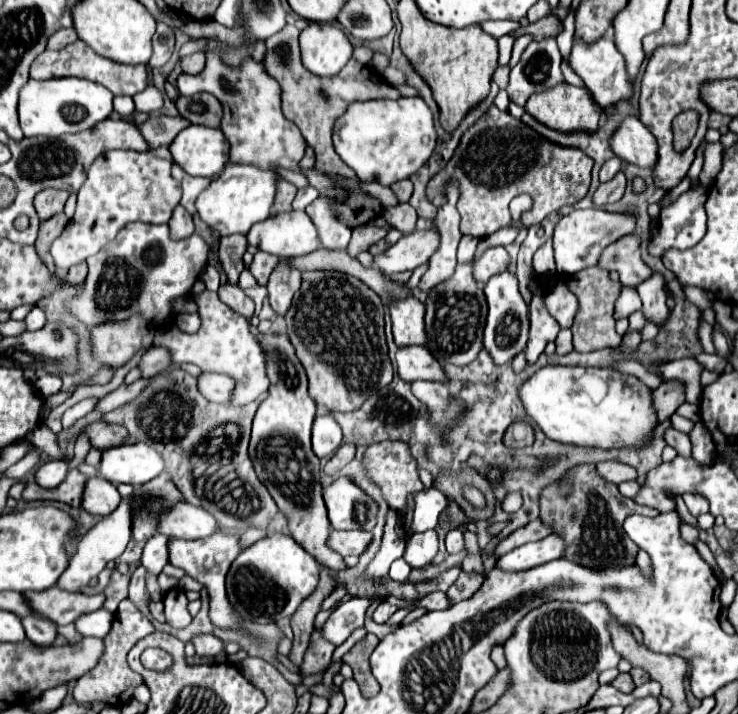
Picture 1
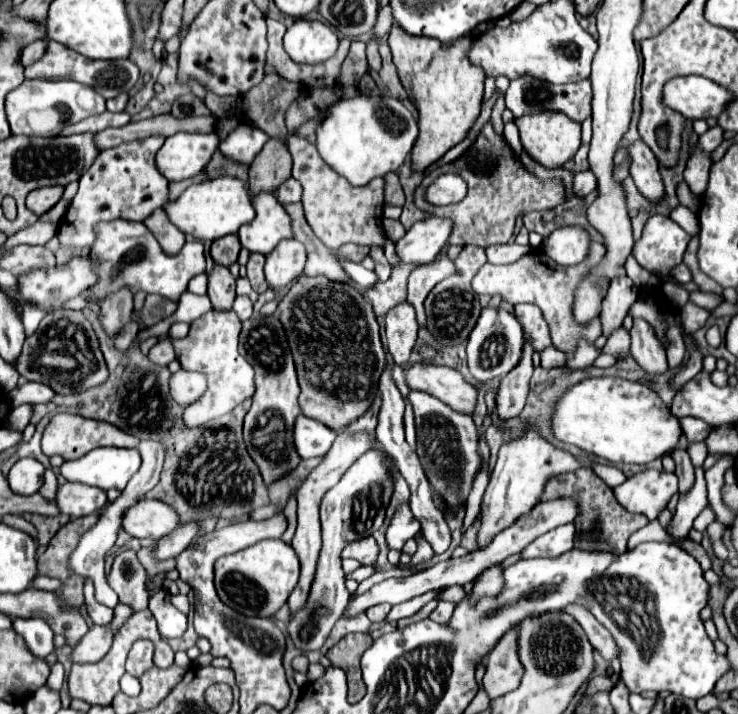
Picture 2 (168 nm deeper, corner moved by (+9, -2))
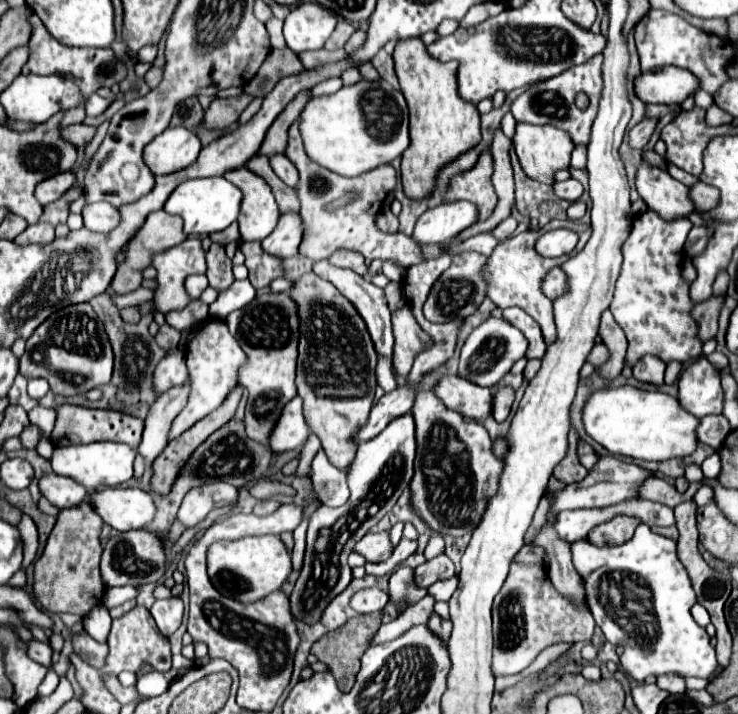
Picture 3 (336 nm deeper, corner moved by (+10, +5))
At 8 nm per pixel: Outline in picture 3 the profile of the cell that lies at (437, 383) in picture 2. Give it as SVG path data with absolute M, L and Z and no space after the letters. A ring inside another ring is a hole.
M446 373L436 385L434 393L446 407L458 411L470 419L484 419L490 415L492 395L488 387L474 385L472 381Z

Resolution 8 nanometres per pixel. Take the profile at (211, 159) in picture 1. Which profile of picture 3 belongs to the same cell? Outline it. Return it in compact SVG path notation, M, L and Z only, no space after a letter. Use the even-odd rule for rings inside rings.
M170 127L146 145L144 161L154 175L168 175L194 163L200 149L202 143L194 131L186 127Z

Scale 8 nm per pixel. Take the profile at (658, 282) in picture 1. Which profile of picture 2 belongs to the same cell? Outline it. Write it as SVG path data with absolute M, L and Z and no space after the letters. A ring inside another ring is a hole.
M635 320L631 330L631 356L649 374L663 374L667 370L665 350L655 338L653 328L643 320Z

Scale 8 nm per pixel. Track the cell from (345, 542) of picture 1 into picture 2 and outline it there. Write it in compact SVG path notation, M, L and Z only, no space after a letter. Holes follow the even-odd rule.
M367 536L363 540L355 540L355 542L347 544L341 556L343 558L355 558L361 564L367 566L367 564L375 564L377 554L379 554L379 546L377 546L375 538L373 536Z

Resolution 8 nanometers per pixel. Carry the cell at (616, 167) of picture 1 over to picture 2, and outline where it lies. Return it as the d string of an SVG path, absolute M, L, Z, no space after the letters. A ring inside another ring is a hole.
M585 170L585 172L577 172L573 176L573 194L583 198L587 196L589 192L593 192L597 188L597 182L595 182L595 176L591 170Z

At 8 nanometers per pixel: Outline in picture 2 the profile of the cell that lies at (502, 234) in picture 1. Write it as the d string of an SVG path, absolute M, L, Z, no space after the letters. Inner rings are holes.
M465 246L461 254L455 258L455 274L439 282L429 294L429 298L425 300L427 330L435 334L437 342L461 344L463 340L469 338L469 332L475 328L477 318L481 314L481 306L479 306L479 296L471 288L471 280L483 264L485 264L485 250L479 246Z

